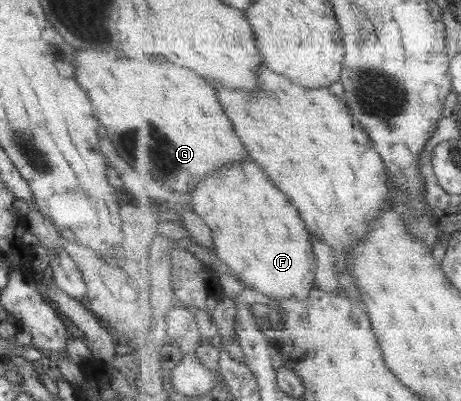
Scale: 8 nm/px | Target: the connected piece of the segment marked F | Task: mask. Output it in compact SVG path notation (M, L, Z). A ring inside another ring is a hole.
M238 161L220 173L210 173L192 191L192 209L212 228L215 251L248 287L278 301L282 299L303 300L316 287L316 255L310 243L310 230L294 206L279 187L276 187L262 166L254 161Z

